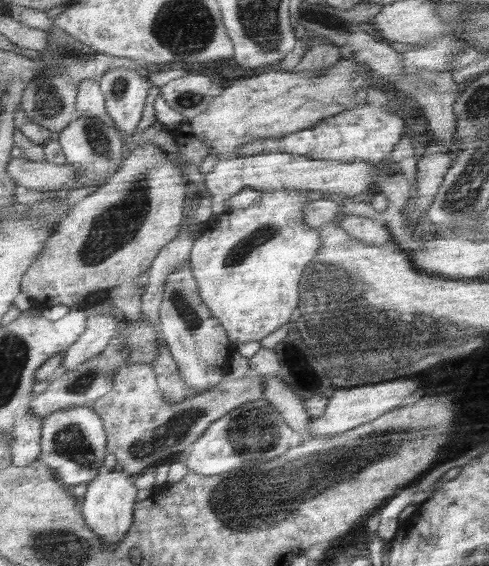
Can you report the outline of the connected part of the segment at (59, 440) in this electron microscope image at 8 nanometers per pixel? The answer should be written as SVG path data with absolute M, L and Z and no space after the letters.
M73 406L53 412L43 420L42 461L56 471L65 486L89 483L102 472L107 457L107 435L102 418L89 406Z

